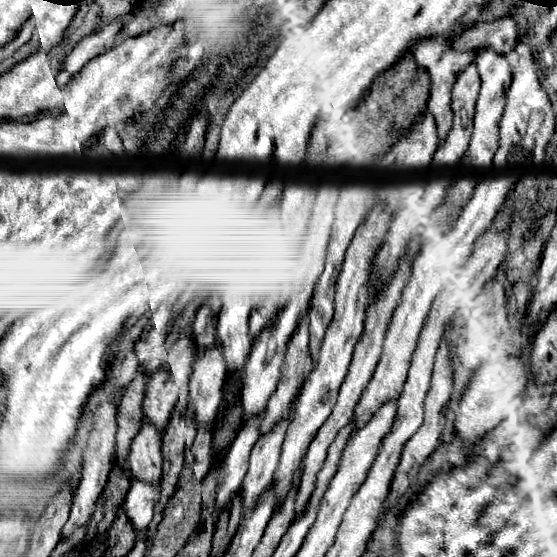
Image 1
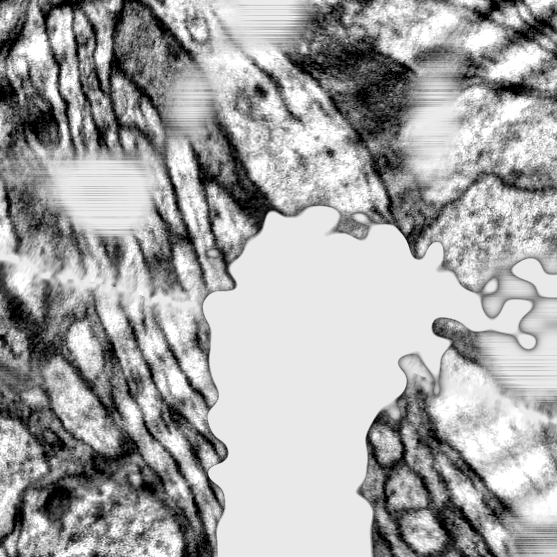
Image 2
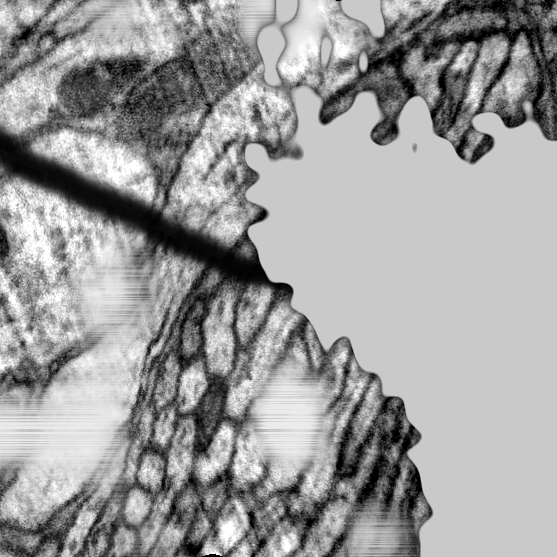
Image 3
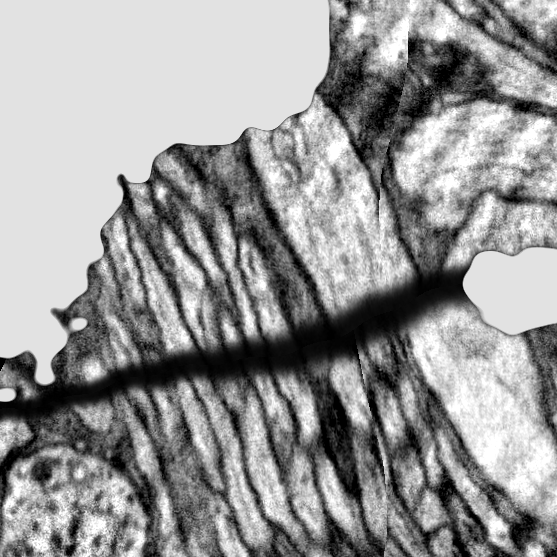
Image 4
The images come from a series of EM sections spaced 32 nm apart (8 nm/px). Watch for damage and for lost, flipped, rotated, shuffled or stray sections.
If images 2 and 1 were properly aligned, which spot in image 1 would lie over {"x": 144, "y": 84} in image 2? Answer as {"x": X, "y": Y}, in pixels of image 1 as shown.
{"x": 385, "y": 149}

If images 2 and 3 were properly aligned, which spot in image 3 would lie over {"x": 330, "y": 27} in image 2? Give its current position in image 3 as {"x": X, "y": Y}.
{"x": 209, "y": 37}

